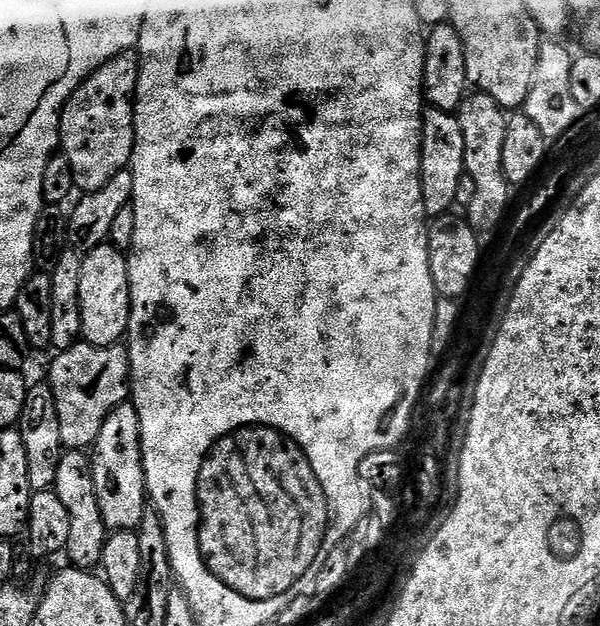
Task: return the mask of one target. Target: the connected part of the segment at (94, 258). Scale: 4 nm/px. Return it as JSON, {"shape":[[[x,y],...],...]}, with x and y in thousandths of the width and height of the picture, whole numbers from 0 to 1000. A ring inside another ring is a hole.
{"shape":[[[183,388],[150,398],[135,420],[137,543],[147,551],[182,554],[200,550],[218,514],[218,460],[212,431],[212,404]]]}

